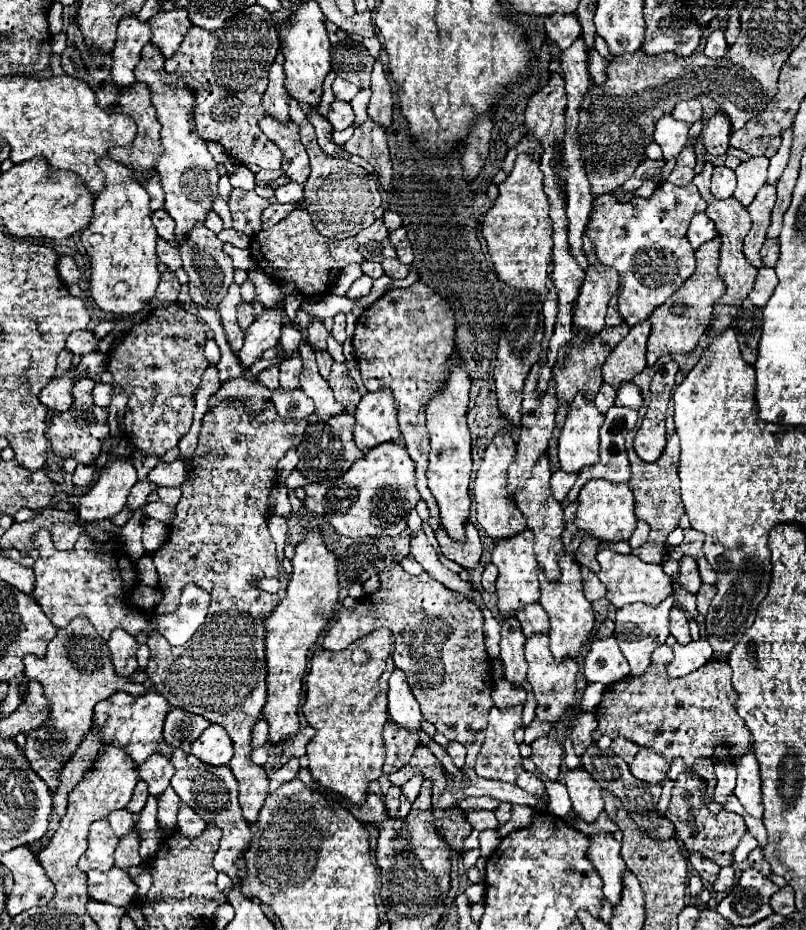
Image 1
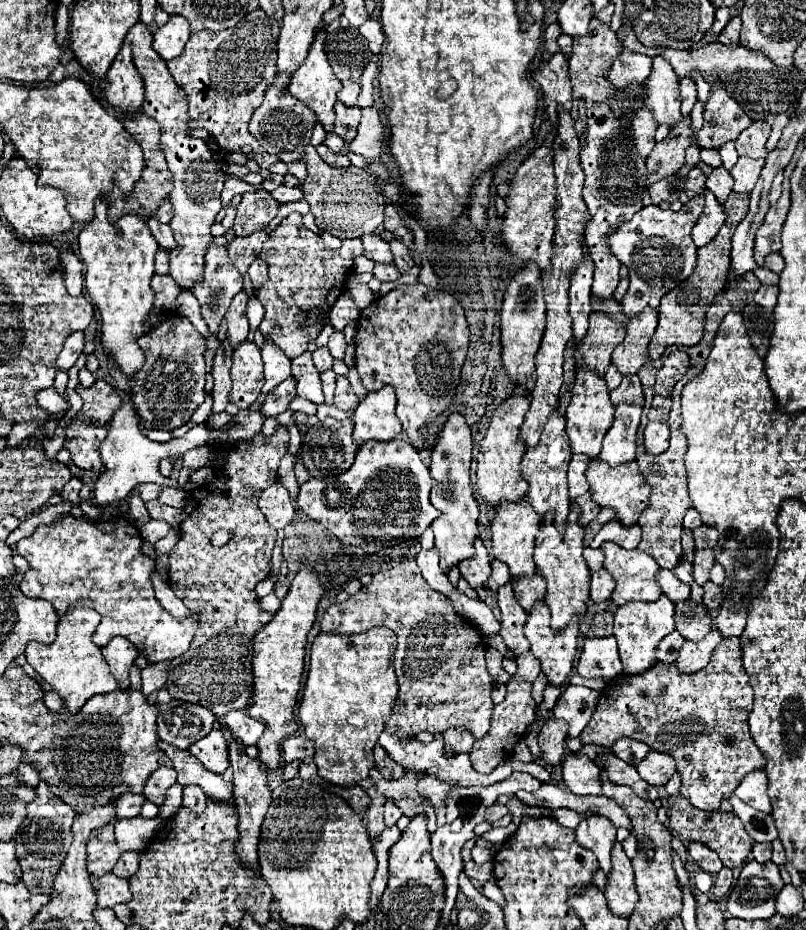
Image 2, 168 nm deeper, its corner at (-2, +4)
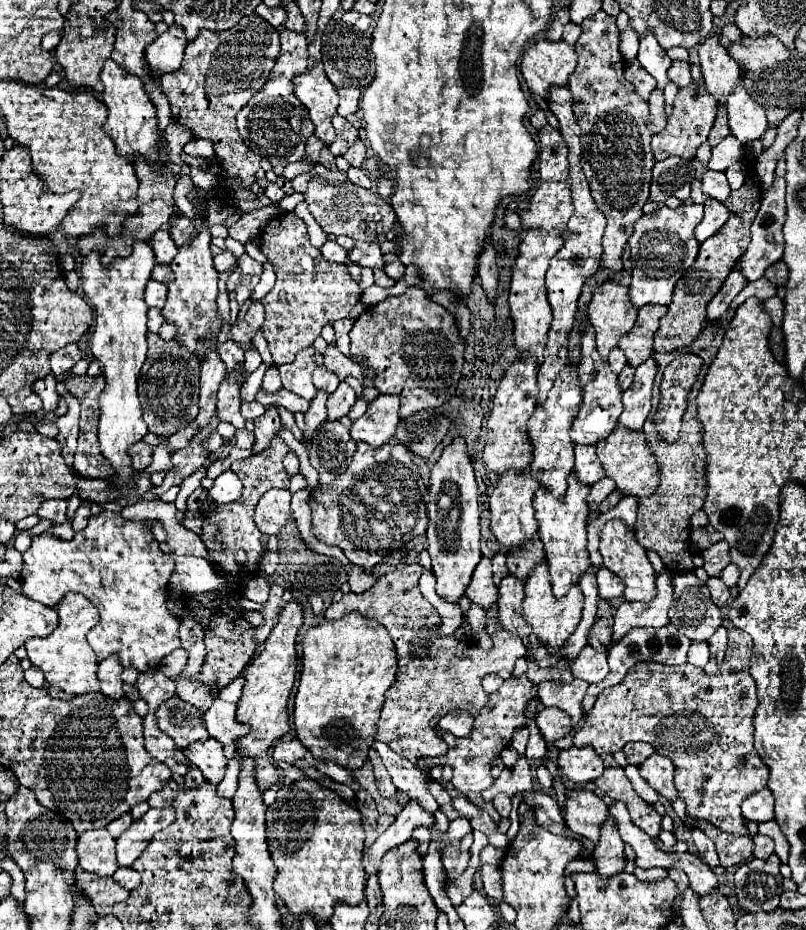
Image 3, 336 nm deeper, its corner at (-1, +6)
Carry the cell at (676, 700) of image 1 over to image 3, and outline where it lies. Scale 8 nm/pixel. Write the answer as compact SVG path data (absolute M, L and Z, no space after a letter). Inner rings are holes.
M730 626L728 630L728 646L720 672L714 676L702 674L700 668L682 664L682 666L666 666L658 662L640 662L632 668L624 680L616 686L604 688L594 708L590 710L584 728L574 734L574 746L592 746L598 754L618 752L628 742L642 740L654 746L658 754L668 756L676 766L676 788L680 798L686 802L686 810L694 820L706 820L716 828L744 836L748 834L744 816L742 816L742 800L750 794L762 790L768 782L768 766L762 762L758 752L754 750L754 710L756 710L756 684L750 676L750 656L752 656L752 638Z

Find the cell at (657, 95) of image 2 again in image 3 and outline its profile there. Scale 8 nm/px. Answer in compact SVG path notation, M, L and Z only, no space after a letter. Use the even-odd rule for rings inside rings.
M646 32L644 36L640 36L640 52L638 52L638 62L658 80L658 88L664 88L670 78L668 78L668 68L672 64L672 60L666 56L666 52L658 46L656 38Z

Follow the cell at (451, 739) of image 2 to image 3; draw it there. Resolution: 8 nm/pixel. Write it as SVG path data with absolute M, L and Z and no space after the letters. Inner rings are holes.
M452 710L452 712L448 712L446 716L440 718L438 726L444 728L444 730L448 730L448 732L452 732L456 738L462 738L462 736L470 734L472 720L474 718L470 718L470 714L462 714L460 710Z

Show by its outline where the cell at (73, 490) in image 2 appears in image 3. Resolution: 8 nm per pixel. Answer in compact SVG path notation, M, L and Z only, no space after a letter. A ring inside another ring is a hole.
M46 500L46 502L42 502L42 508L38 508L36 516L46 518L52 524L64 524L66 522L66 506L68 506L66 500Z

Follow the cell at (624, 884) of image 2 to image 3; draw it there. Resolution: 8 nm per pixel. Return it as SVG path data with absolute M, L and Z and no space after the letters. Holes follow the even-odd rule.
M608 816L606 822L602 822L602 834L600 842L594 848L592 854L594 862L598 864L598 874L602 878L614 876L624 870L626 860L624 860L624 842L618 834L618 824L612 816Z

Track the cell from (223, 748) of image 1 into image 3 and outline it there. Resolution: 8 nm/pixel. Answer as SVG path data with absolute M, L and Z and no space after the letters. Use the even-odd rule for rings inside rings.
M208 738L206 742L196 742L192 746L188 746L184 750L186 758L202 770L204 780L210 784L218 784L224 778L226 772L226 756L224 756L224 748L218 740Z

